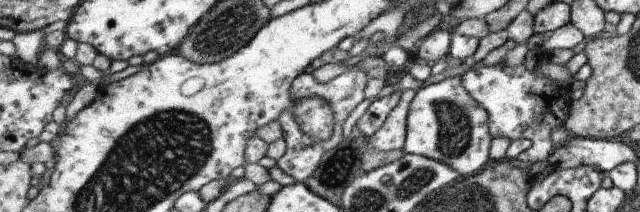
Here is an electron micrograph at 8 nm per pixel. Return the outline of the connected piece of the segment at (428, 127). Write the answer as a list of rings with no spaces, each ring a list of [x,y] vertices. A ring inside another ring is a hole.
[[[506,29],[500,32],[490,32],[486,38],[480,38],[480,46],[476,50],[476,54],[472,56],[474,65],[464,72],[454,76],[445,77],[437,83],[432,83],[421,88],[411,102],[408,120],[407,120],[407,141],[404,152],[414,153],[423,157],[428,157],[440,162],[447,162],[456,170],[460,171],[461,178],[479,173],[486,165],[489,164],[491,158],[491,142],[493,134],[489,125],[489,112],[470,94],[465,85],[465,74],[472,70],[484,67],[481,60],[494,48],[498,48],[508,40]]]

